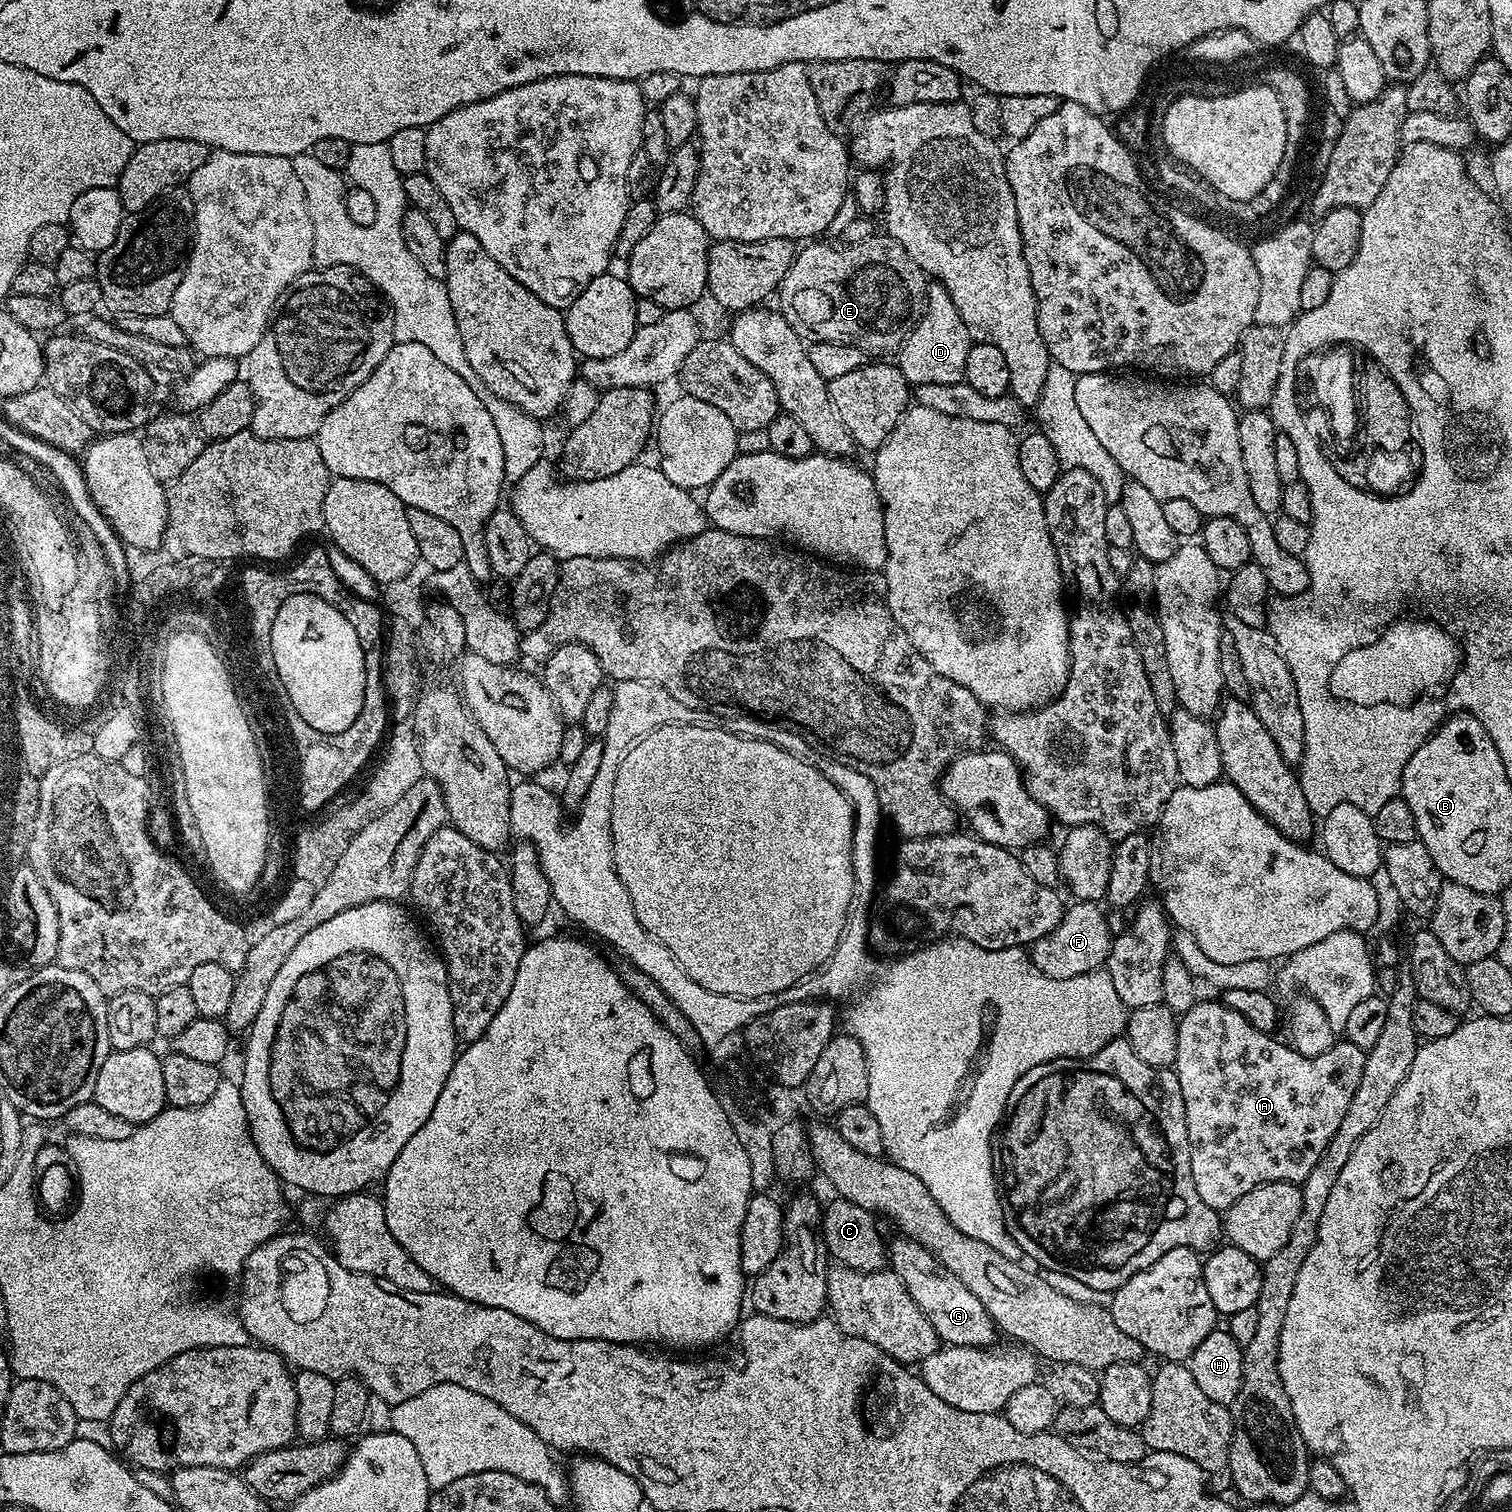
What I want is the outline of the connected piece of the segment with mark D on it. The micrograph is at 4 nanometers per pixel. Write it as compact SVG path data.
M932 282L926 288L924 312L919 322L908 331L894 360L912 386L926 382L964 382L966 354L970 354L973 343L971 334L966 330L966 322L962 322L962 314L958 314L958 306L954 306L948 291L941 284Z

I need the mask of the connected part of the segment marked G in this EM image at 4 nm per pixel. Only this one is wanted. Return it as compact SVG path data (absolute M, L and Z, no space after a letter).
M893 1236L893 1240L889 1239L886 1244L890 1271L898 1274L902 1286L906 1286L910 1298L926 1315L940 1341L948 1346L993 1347L997 1343L998 1329L982 1302L978 1302L978 1298L974 1298L974 1294L970 1294L970 1290L966 1290L966 1286L962 1286L962 1282L958 1282L958 1278L930 1254L930 1250L908 1236Z

